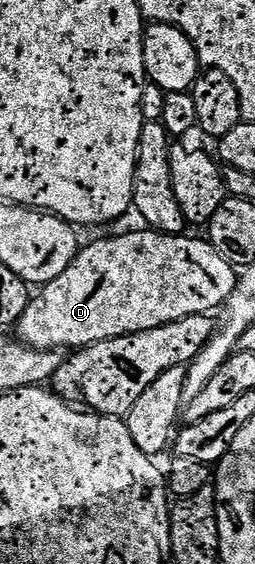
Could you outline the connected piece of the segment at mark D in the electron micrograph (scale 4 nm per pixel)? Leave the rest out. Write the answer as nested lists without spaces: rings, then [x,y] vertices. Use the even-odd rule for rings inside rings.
[[[129,231],[114,239],[97,239],[90,247],[82,246],[73,264],[55,281],[44,284],[30,298],[27,313],[17,323],[16,338],[40,351],[61,351],[89,347],[120,335],[134,335],[167,325],[192,315],[207,315],[224,308],[239,278],[233,264],[226,261],[212,243],[189,239],[184,235],[163,235],[160,231]]]

